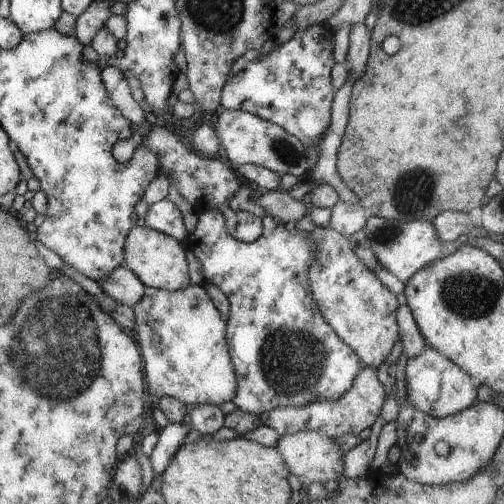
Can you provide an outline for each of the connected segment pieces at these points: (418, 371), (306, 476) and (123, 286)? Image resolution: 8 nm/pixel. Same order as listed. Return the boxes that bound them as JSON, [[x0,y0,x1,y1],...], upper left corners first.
[[404,348,477,417],[274,431,345,484],[100,265,145,307]]

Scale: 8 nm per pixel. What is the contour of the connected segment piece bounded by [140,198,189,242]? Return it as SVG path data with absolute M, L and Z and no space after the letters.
M168 198L149 206L145 217L141 219L140 223L174 237L180 242L186 240L189 234L182 221L182 213Z

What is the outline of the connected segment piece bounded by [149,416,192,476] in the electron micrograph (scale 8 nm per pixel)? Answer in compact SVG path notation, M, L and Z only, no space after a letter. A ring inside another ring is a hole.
M188 416L182 423L168 423L166 427L158 429L158 442L150 454L150 462L156 475L162 474L168 468L174 455L184 445L186 435L191 430Z

